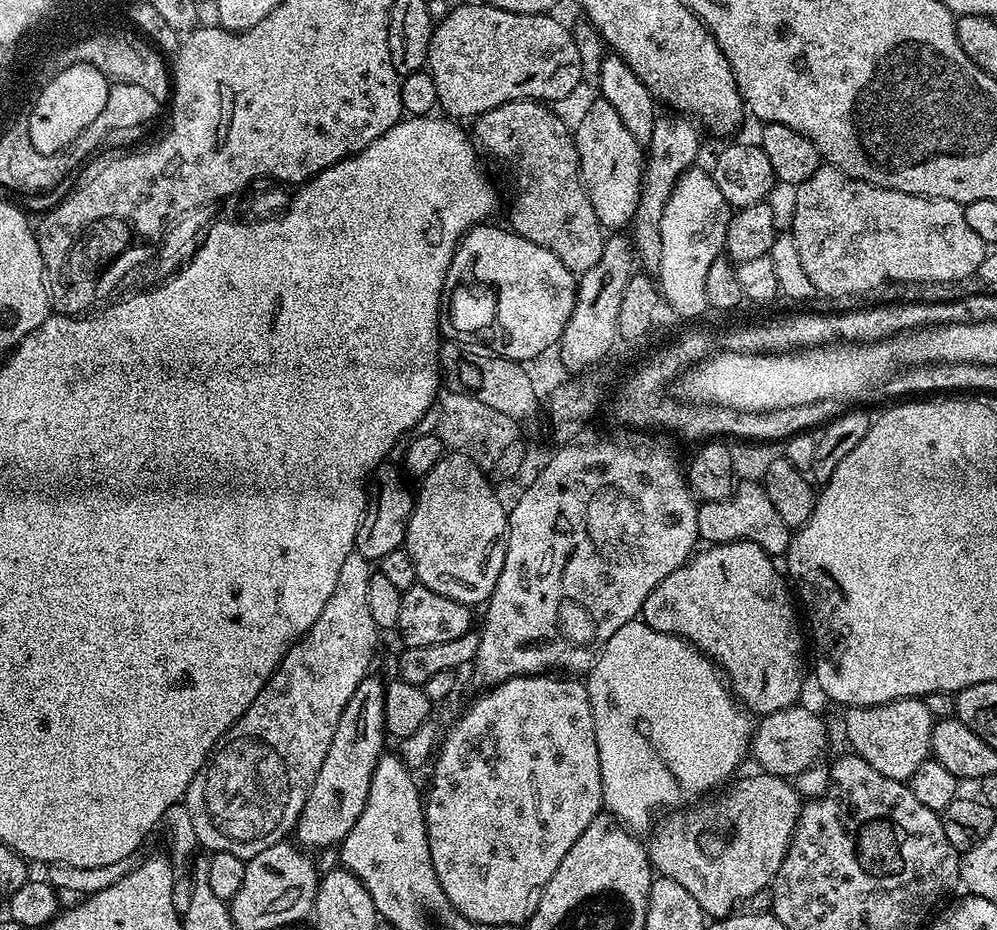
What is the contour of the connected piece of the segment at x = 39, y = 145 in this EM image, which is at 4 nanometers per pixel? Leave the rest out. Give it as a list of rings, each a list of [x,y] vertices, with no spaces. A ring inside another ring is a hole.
[[[75,63],[58,72],[39,89],[40,97],[28,116],[26,133],[34,150],[44,155],[52,155],[74,142],[74,138],[78,138],[78,134],[82,134],[82,130],[86,130],[86,126],[90,126],[94,118],[98,118],[102,106],[106,106],[109,87],[108,77],[89,64]]]

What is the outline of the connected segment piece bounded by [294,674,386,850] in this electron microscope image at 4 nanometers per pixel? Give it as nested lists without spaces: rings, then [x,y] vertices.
[[[369,674],[360,681],[354,694],[350,694],[350,702],[346,702],[346,710],[342,710],[342,718],[338,718],[330,750],[326,750],[322,770],[318,770],[300,819],[296,821],[294,840],[299,847],[313,850],[328,848],[331,844],[336,846],[354,830],[354,822],[358,822],[358,814],[362,814],[370,790],[370,778],[385,751],[384,686],[383,679]]]

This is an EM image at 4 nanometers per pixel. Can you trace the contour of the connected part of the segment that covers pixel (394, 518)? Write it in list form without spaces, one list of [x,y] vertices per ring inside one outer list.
[[[392,462],[379,465],[367,481],[364,515],[360,517],[360,525],[356,531],[354,551],[362,554],[362,558],[369,562],[379,562],[383,556],[390,554],[390,550],[398,550],[403,545],[414,503],[413,493],[408,493],[407,482],[409,483],[405,473],[399,467],[396,469]]]

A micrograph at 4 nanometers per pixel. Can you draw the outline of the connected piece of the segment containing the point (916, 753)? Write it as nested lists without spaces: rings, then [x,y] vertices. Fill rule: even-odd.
[[[920,698],[891,700],[885,704],[875,704],[869,708],[850,708],[844,716],[844,736],[855,755],[860,756],[878,774],[886,774],[886,778],[911,781],[912,775],[922,766],[922,762],[930,759],[932,747],[930,734],[934,723],[934,715]]]

